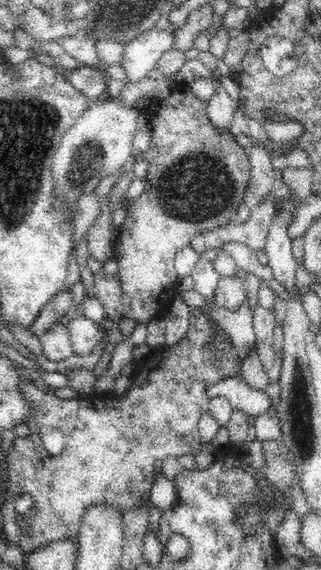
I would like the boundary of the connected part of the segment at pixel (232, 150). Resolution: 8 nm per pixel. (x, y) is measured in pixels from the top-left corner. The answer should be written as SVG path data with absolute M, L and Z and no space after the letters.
M175 88L166 98L152 99L146 111L152 127L150 146L142 154L149 164L144 179L146 188L140 198L128 201L128 216L116 238L113 258L118 266L123 318L147 326L150 321L164 316L173 296L177 294L181 277L174 264L176 253L190 247L195 237L206 235L235 220L245 193L250 190L251 167L246 148L236 141L237 132L222 132L214 128L208 118L207 102L196 98L191 90L185 88L178 91Z

